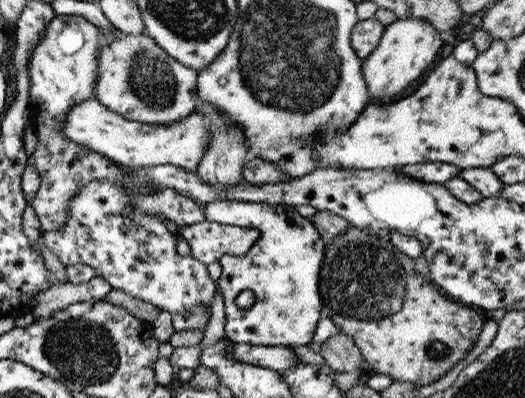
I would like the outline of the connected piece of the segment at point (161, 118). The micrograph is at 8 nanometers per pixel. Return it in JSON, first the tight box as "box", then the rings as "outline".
{"box":[92,29,199,125],"outline":[[[101,29],[100,54],[97,63],[100,71],[96,73],[96,87],[94,87],[92,97],[95,97],[110,110],[120,113],[126,120],[138,121],[147,125],[172,124],[197,109],[199,102],[197,72],[173,59],[145,33],[129,35],[117,29],[114,31],[102,31]]]}

